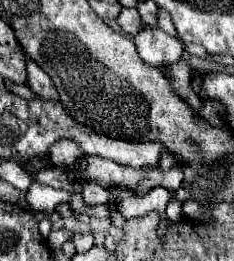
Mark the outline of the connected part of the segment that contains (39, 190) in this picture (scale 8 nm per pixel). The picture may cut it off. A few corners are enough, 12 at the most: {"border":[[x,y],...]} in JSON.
{"border":[[33,182],[27,204],[33,212],[51,214],[69,202],[67,190]]}

